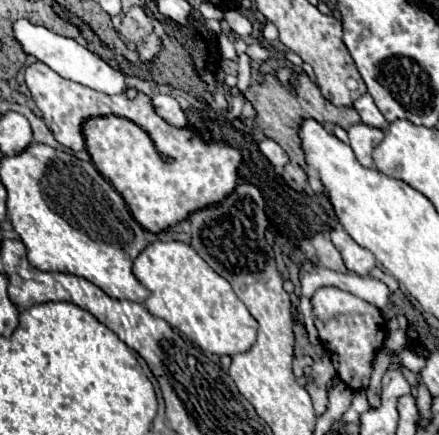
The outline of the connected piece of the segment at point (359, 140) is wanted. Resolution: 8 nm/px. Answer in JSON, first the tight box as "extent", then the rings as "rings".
{"extent":[348,124,384,168],"rings":[[[356,124],[348,130],[348,136],[350,136],[350,146],[352,146],[358,162],[366,168],[372,168],[374,166],[372,150],[382,142],[384,132],[372,128],[372,126],[366,126],[366,124]]]}

